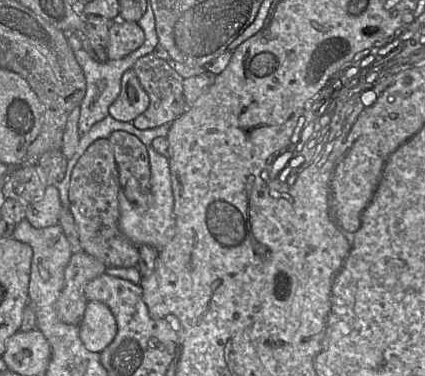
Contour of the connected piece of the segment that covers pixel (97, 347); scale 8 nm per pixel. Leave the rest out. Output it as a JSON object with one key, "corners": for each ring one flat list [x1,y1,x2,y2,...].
{"corners":[[89,301,79,327,79,336,91,352,101,353,115,338,117,322,110,308,99,301]]}

